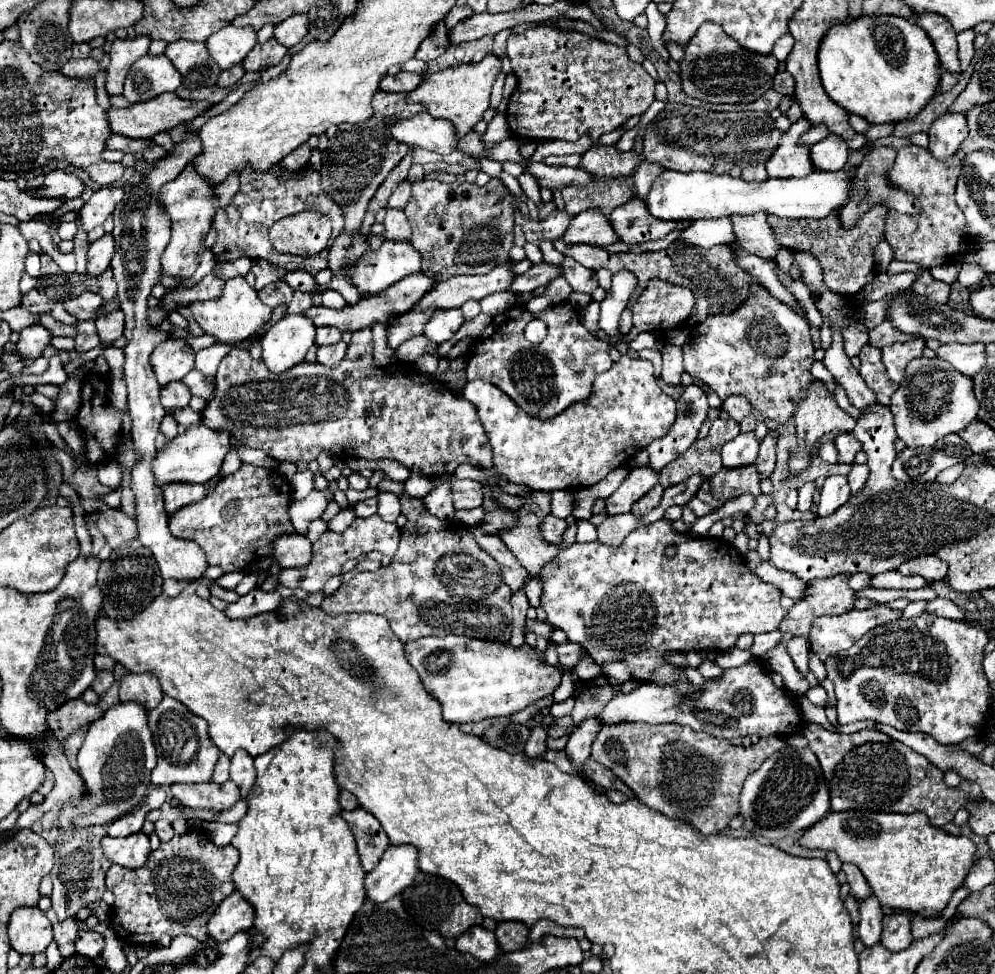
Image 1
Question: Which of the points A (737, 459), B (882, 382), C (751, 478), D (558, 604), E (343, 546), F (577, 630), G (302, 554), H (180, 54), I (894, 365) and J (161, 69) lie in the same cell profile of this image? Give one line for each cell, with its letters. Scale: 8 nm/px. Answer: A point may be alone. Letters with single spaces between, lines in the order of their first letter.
A
B
C
D F
E
G
H
I
J

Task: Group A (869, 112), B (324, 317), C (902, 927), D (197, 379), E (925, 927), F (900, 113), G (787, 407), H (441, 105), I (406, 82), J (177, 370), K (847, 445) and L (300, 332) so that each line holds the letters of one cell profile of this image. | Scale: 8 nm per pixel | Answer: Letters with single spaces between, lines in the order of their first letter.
A F
B
C
D
E
G
H
I
J
K
L

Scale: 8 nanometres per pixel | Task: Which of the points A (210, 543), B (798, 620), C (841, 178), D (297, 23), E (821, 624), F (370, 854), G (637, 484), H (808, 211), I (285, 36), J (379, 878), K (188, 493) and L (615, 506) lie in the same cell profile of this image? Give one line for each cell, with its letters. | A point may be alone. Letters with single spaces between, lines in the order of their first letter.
A
B
C H
D I
E
F
G L
J
K

